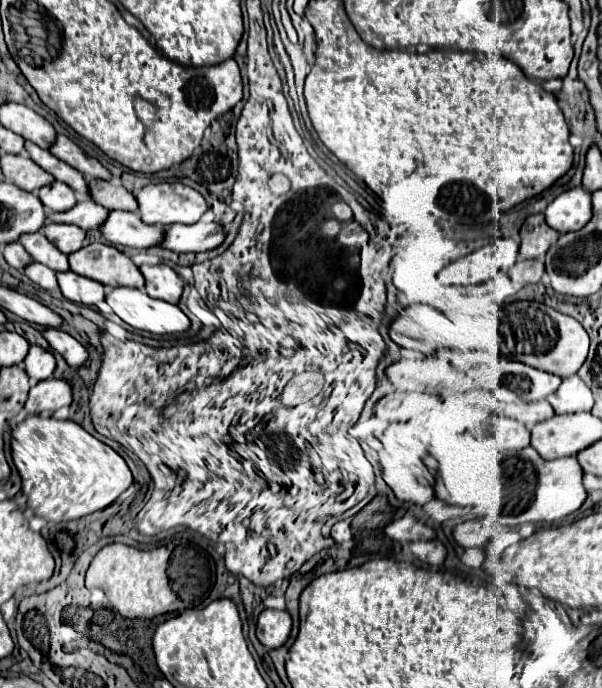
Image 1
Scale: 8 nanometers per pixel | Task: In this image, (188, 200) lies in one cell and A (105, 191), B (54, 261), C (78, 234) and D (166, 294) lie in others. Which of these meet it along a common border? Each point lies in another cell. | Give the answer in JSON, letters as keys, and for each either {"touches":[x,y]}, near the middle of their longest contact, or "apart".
{"A":{"touches":[138,202]},"B":"apart","C":"apart","D":"apart"}

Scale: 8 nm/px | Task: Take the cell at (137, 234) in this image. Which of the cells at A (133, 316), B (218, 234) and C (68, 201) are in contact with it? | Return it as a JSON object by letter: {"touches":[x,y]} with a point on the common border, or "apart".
{"A":"apart","B":{"touches":[164,238]},"C":"apart"}

